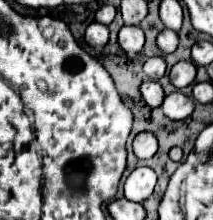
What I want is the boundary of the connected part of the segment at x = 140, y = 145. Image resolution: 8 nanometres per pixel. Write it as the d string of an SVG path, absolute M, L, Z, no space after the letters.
M152 132L136 134L136 138L132 142L132 150L134 150L136 158L152 158L156 154L156 150L158 150L156 136Z

